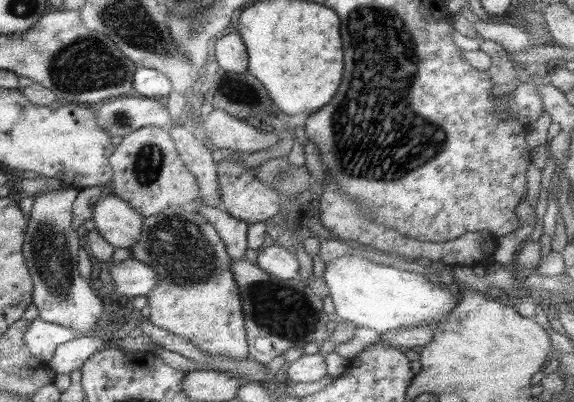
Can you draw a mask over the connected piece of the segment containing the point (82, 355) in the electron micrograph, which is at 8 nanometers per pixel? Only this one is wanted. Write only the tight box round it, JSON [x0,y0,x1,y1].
[47,334,103,374]

